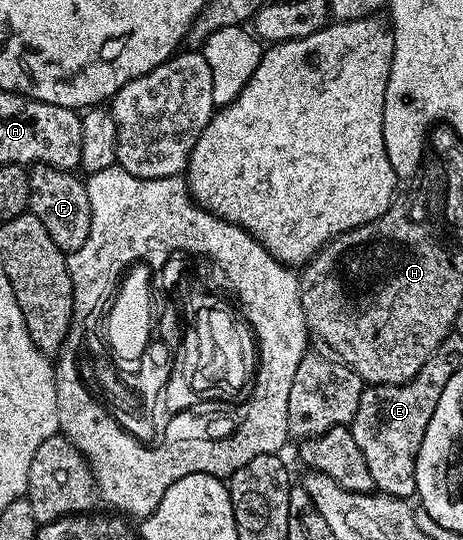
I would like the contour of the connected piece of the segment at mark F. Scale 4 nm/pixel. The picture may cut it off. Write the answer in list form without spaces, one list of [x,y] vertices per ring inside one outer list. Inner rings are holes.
[[[36,164],[27,173],[29,178],[29,210],[37,218],[41,218],[41,226],[49,230],[49,238],[57,242],[64,254],[77,251],[85,246],[85,238],[89,238],[91,225],[91,207],[86,183],[75,177],[74,171],[65,168],[54,168],[48,164]]]

